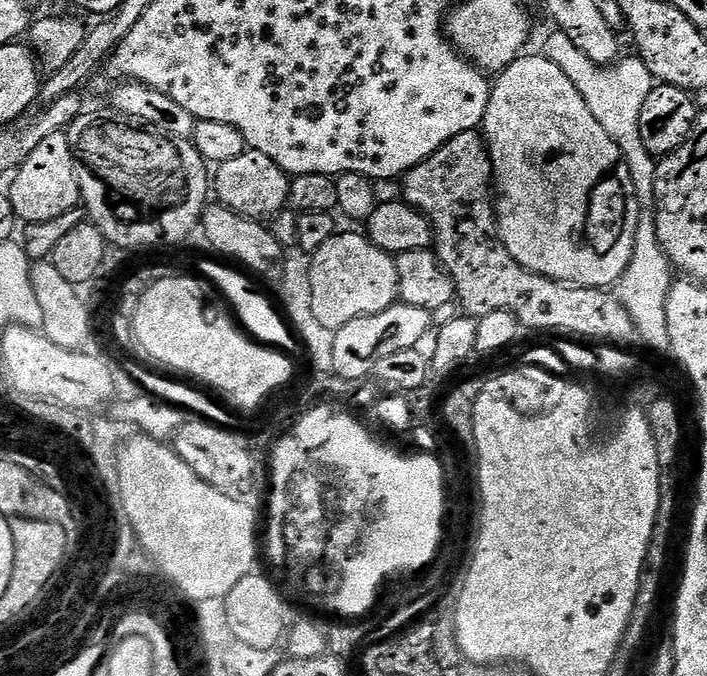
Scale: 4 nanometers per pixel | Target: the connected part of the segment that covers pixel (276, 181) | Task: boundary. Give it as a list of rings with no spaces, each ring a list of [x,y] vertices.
[[[245,150],[238,158],[219,165],[214,172],[214,196],[224,207],[251,220],[267,221],[288,203],[289,173],[284,172],[266,154]]]

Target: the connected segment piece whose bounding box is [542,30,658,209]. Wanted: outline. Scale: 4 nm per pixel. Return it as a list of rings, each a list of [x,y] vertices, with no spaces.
[[[552,30],[552,33],[545,38],[542,55],[550,62],[554,62],[554,66],[558,66],[558,70],[562,70],[566,78],[570,78],[574,90],[582,94],[582,102],[586,102],[590,114],[594,114],[598,126],[602,126],[602,130],[610,134],[614,146],[618,146],[622,157],[622,168],[628,171],[626,180],[634,193],[635,203],[637,200],[642,207],[651,209],[656,202],[654,182],[658,160],[657,157],[651,156],[646,146],[642,146],[642,130],[638,130],[638,118],[642,118],[642,106],[654,87],[650,70],[646,70],[646,62],[642,62],[635,54],[629,54],[611,66],[599,64],[586,58],[586,54],[582,54],[582,50],[578,50],[578,46],[574,46],[574,42],[570,42],[570,38],[566,38],[566,34],[559,30]]]

